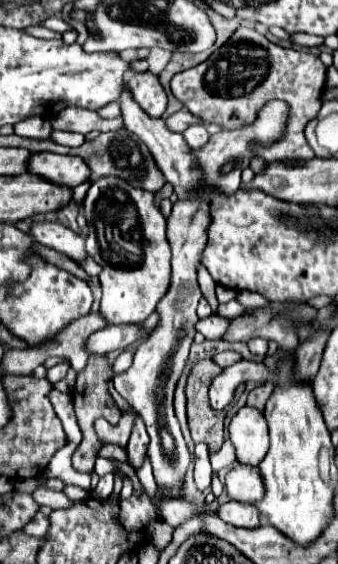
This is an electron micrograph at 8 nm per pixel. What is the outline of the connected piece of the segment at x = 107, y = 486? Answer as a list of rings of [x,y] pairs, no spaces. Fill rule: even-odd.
[[[107,473],[107,475],[103,475],[103,477],[99,479],[97,487],[93,489],[93,497],[95,497],[95,499],[105,499],[105,497],[111,495],[111,491],[113,491],[113,475]]]

